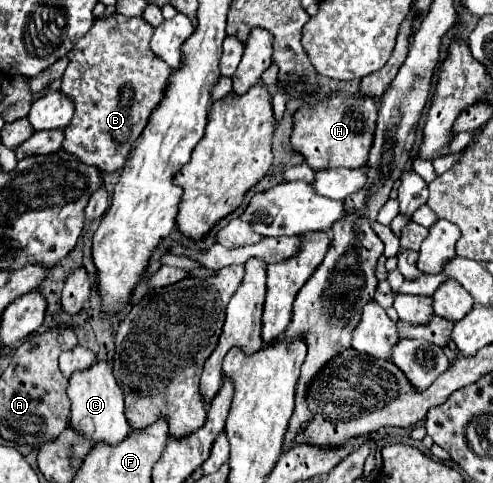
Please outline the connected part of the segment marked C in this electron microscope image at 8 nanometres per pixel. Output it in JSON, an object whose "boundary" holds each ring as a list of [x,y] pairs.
{"boundary":[[[95,362],[85,372],[75,372],[69,378],[67,396],[71,400],[71,414],[69,424],[79,430],[83,436],[93,440],[93,444],[107,442],[107,444],[119,444],[129,432],[129,424],[123,414],[123,392],[115,382],[113,376],[113,364],[109,362]]]}

